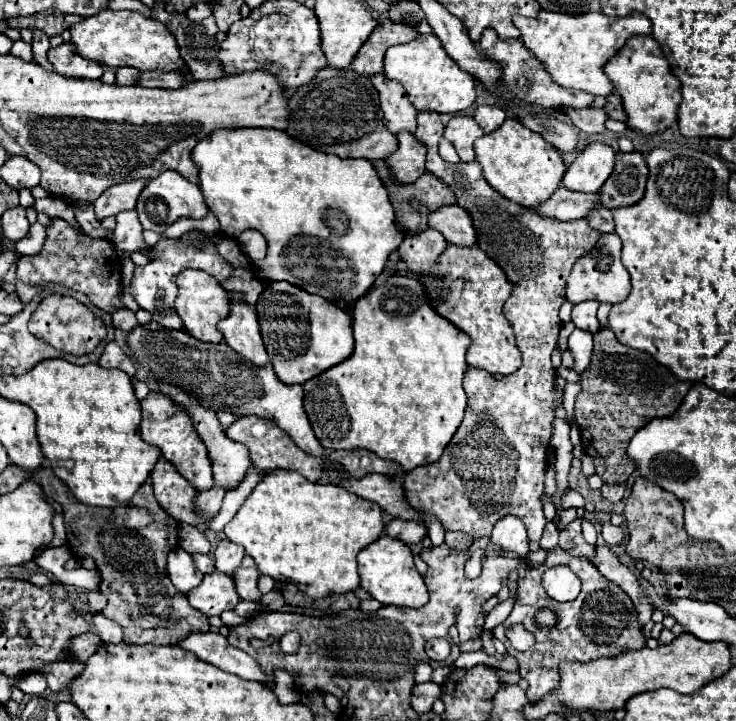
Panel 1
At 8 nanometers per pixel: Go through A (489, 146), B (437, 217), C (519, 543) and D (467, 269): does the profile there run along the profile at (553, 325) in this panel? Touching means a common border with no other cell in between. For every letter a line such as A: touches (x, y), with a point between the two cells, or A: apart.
A: touches (497, 190)
B: touches (471, 221)
C: touches (515, 516)
D: touches (503, 305)

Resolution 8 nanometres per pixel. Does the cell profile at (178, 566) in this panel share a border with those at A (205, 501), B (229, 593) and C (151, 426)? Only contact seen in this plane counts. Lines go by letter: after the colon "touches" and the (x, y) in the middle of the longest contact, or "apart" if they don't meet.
A: apart
B: touches (196, 586)
C: apart

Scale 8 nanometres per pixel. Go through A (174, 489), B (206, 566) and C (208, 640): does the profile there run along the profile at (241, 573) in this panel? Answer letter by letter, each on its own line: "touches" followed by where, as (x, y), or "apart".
A: apart
B: apart
C: apart

